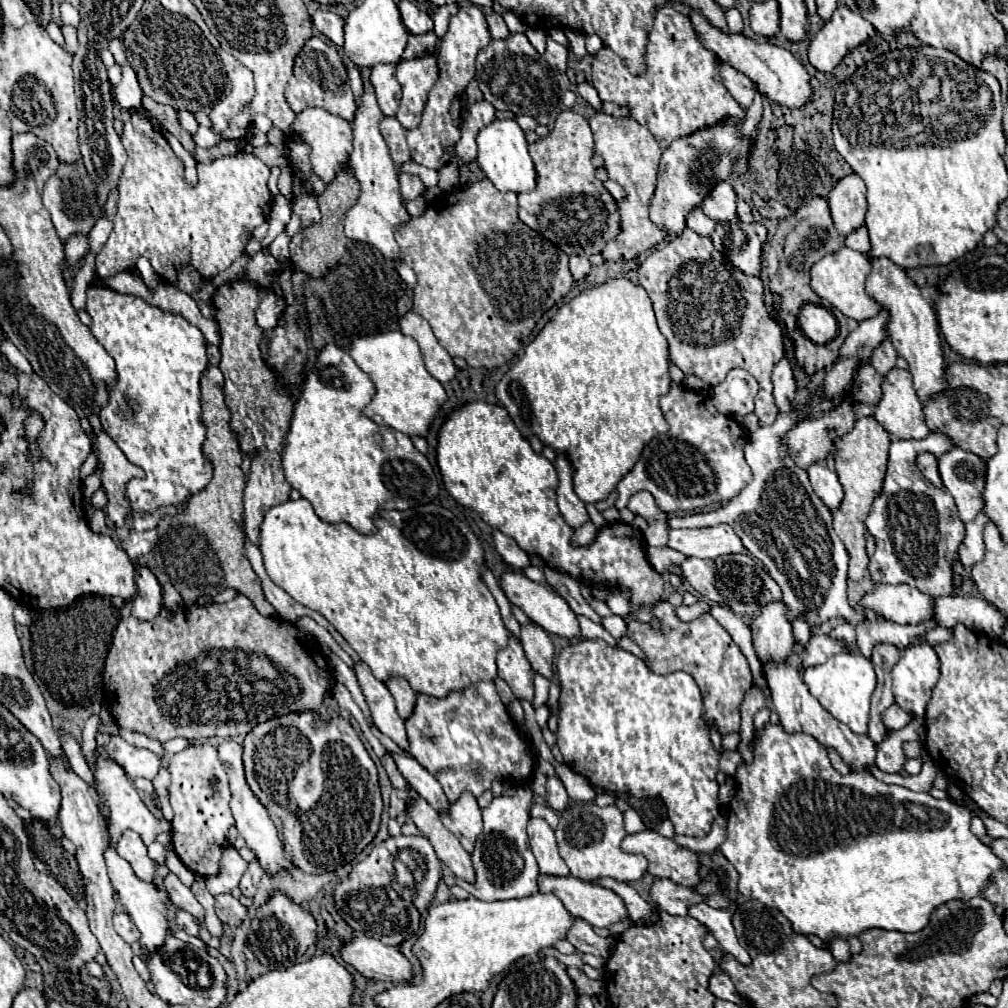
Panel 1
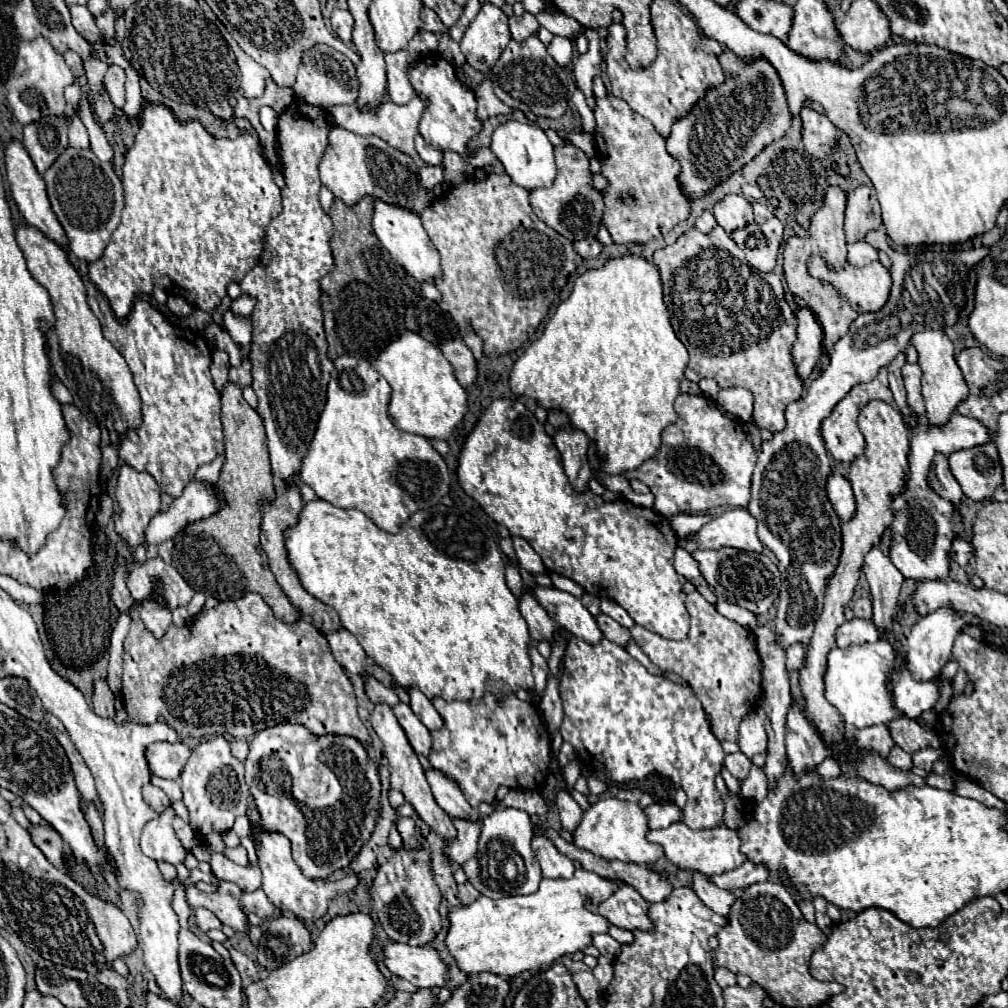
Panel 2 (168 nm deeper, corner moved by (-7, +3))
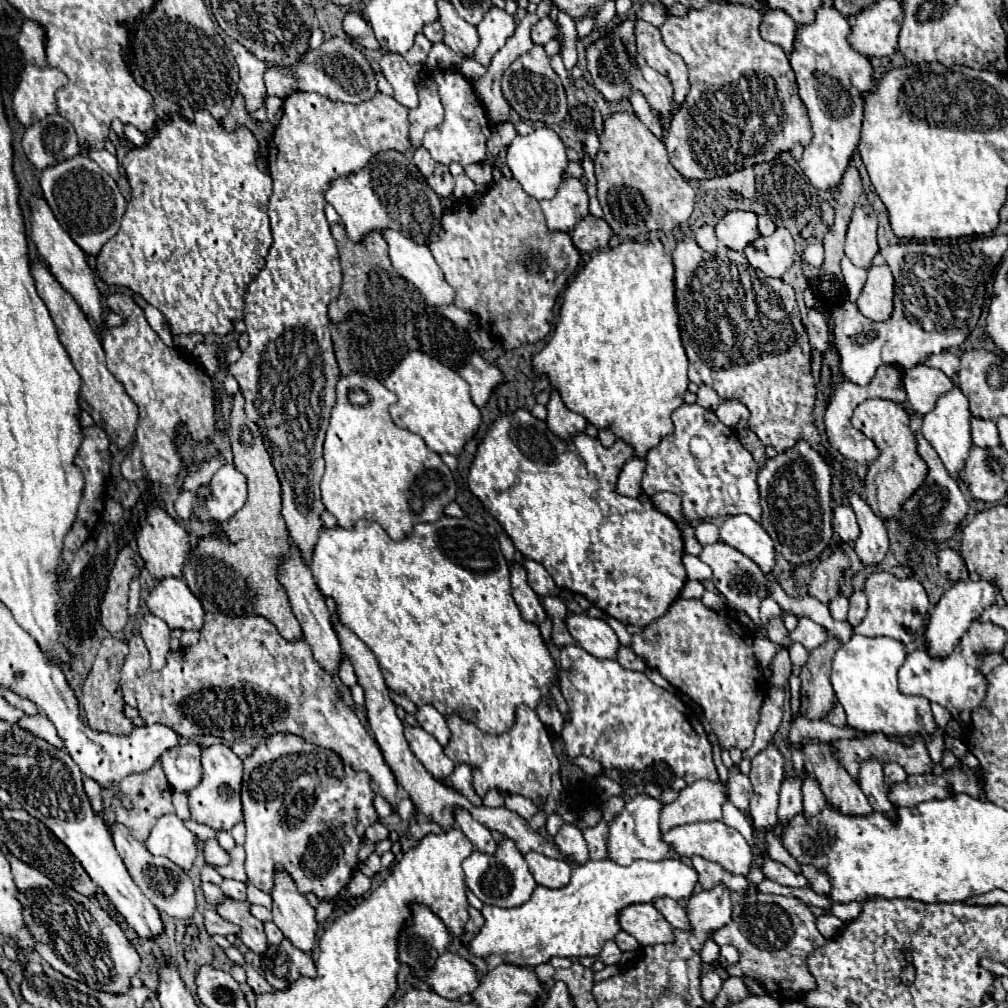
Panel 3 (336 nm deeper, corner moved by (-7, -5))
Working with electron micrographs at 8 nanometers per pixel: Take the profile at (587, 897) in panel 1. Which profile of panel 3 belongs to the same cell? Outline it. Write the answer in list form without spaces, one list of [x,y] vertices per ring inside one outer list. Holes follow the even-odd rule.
[[[653,904],[627,906],[619,916],[621,928],[637,938],[641,946],[673,942],[673,926]]]

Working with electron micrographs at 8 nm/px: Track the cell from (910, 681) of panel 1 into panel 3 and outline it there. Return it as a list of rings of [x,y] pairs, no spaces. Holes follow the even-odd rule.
[[[979,578],[979,580],[959,580],[955,582],[943,596],[941,600],[937,602],[931,618],[929,618],[929,624],[925,628],[925,646],[929,648],[931,656],[949,656],[949,652],[955,648],[955,644],[959,642],[959,638],[967,632],[969,624],[983,612],[987,610],[989,606],[995,604],[995,596],[997,596],[999,588],[985,580],[985,578]]]

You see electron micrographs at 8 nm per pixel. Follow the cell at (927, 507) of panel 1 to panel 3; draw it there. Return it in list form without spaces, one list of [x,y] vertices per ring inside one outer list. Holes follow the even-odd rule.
[[[973,418],[971,420],[971,436],[973,436],[973,444],[981,446],[981,448],[993,448],[999,446],[999,432],[993,420],[981,420],[981,418]]]

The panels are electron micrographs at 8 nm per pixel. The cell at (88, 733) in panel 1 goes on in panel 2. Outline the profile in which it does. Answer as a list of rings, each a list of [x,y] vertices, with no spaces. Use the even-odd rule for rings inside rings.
[[[103,680],[95,682],[95,690],[93,690],[93,712],[101,718],[113,718],[115,708],[113,708],[113,694],[109,690],[109,686]]]

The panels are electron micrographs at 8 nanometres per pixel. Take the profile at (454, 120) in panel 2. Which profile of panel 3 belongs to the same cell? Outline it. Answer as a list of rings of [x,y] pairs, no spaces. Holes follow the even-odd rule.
[[[439,70],[439,72],[431,72],[429,76],[433,76],[439,86],[441,104],[445,108],[445,120],[435,130],[429,130],[421,144],[429,150],[433,160],[437,160],[445,166],[449,166],[451,162],[459,162],[461,166],[467,166],[473,162],[477,162],[477,164],[485,162],[485,158],[487,158],[485,142],[491,136],[491,126],[489,126],[489,118],[481,106],[481,100],[475,94],[471,82],[467,82],[459,70]]]

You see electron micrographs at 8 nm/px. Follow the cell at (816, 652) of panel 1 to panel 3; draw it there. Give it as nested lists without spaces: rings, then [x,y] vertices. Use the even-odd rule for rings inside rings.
[[[875,570],[865,580],[865,594],[869,600],[865,620],[853,628],[853,632],[863,636],[889,636],[903,644],[911,644],[913,640],[923,636],[925,616],[929,610],[929,598],[923,584],[915,578],[899,580],[891,572]]]

